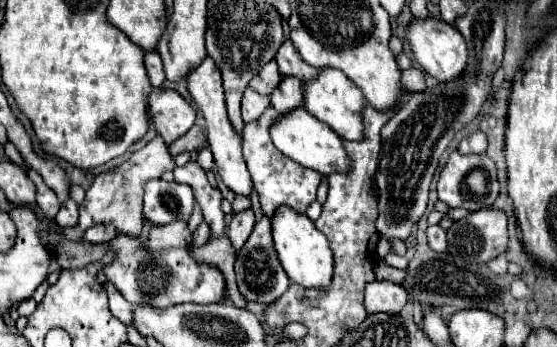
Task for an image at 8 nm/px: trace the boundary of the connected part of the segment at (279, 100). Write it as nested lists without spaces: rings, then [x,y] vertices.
[[[282,79],[270,95],[272,107],[280,113],[288,113],[302,105],[302,83],[298,79]]]

